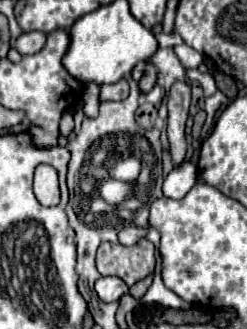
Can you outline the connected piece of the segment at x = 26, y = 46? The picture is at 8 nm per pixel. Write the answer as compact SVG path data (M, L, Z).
M28 31L16 39L16 49L22 55L32 55L32 53L40 51L44 47L44 43L46 43L46 35L42 31Z

